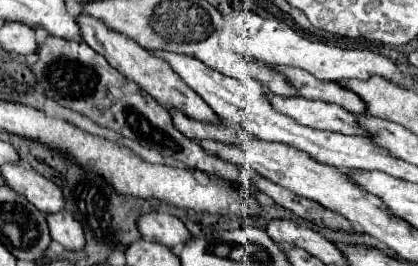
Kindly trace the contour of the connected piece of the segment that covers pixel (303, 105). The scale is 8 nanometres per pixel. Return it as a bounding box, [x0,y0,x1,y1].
[268,96,364,136]

